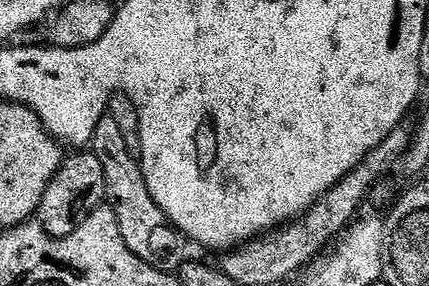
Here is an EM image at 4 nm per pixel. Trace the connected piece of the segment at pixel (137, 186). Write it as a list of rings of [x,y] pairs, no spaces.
[[[104,116],[99,120],[92,138],[91,152],[102,168],[104,201],[115,212],[115,220],[119,220],[119,232],[127,248],[131,248],[139,260],[158,268],[164,267],[164,262],[172,256],[177,246],[179,234],[167,215],[155,204],[141,174],[138,159],[129,155],[121,126],[115,119]]]

